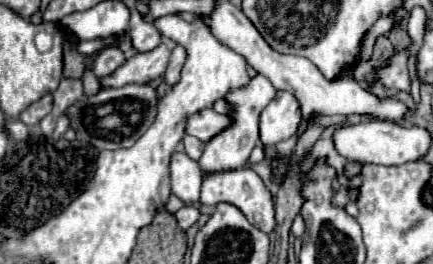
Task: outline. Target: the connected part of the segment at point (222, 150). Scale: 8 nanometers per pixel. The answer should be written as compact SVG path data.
M257 74L255 78L251 78L251 82L245 88L235 88L233 92L229 92L229 96L225 96L227 106L231 106L229 116L233 116L233 124L229 124L229 128L225 128L225 132L219 132L217 136L213 136L213 140L209 140L205 144L205 152L199 160L199 166L203 172L219 172L219 170L235 170L235 168L243 168L251 150L255 148L257 140L259 140L259 114L261 110L273 100L275 96L275 88L273 84Z

